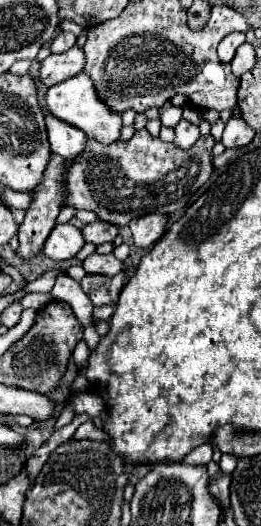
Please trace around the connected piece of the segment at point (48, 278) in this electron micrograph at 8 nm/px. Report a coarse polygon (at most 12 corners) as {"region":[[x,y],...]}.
{"region":[[50,269],[32,283],[26,291],[50,293],[58,275],[64,269]]}

